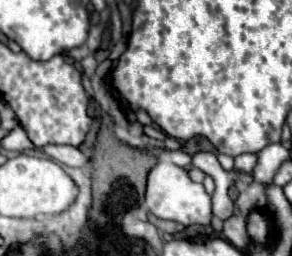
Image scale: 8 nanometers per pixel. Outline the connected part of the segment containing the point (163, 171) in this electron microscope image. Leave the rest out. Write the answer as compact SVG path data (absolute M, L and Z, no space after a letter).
M158 161L152 167L152 171L148 173L146 205L156 217L178 221L182 225L210 225L210 221L212 221L210 195L204 191L202 183L194 183L188 177L186 169L182 169L174 163L168 163L168 161Z

